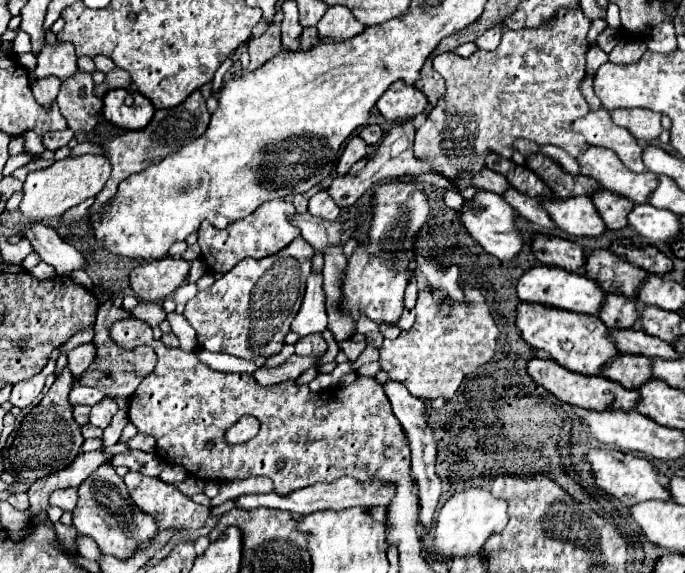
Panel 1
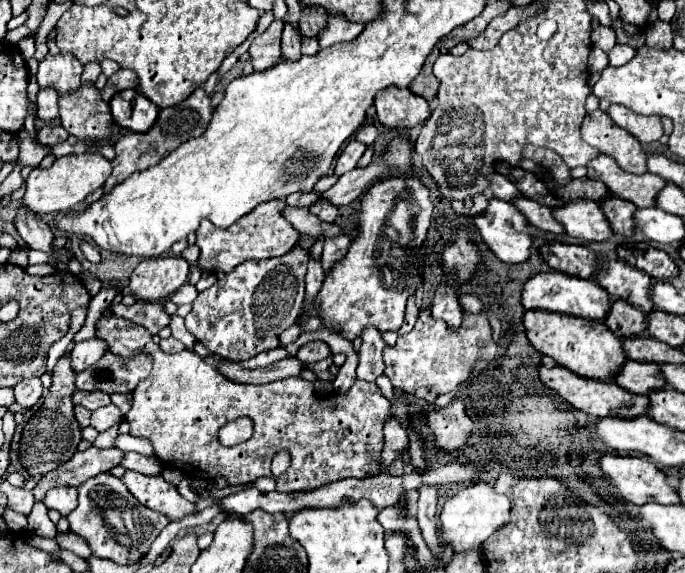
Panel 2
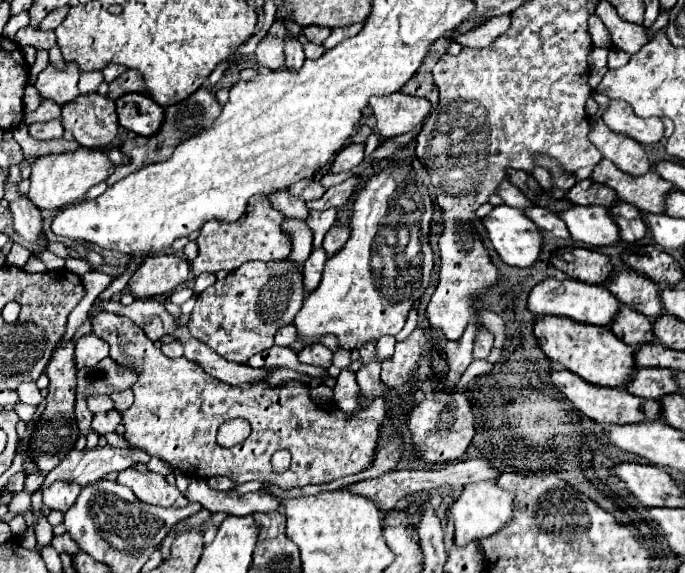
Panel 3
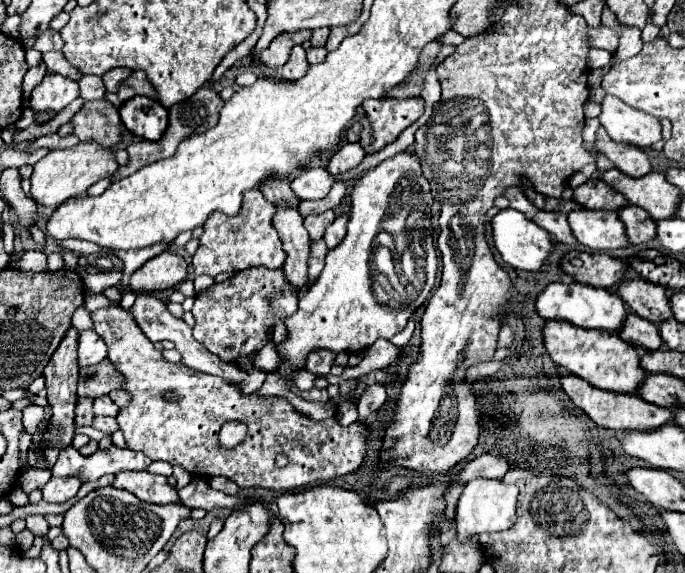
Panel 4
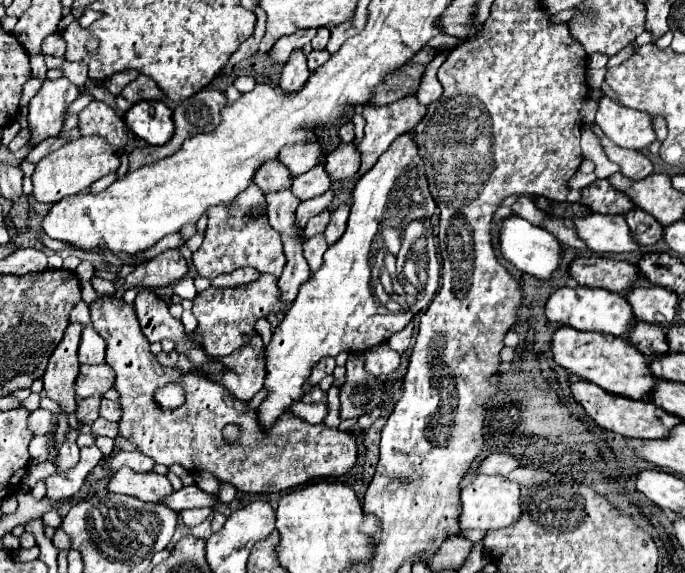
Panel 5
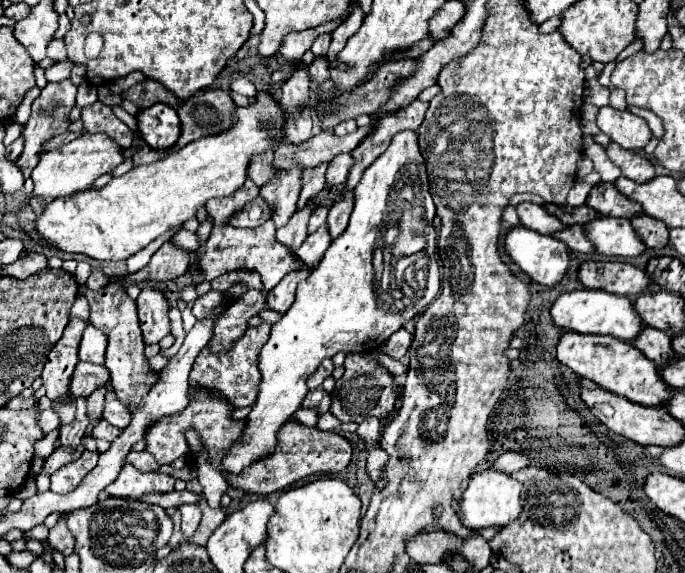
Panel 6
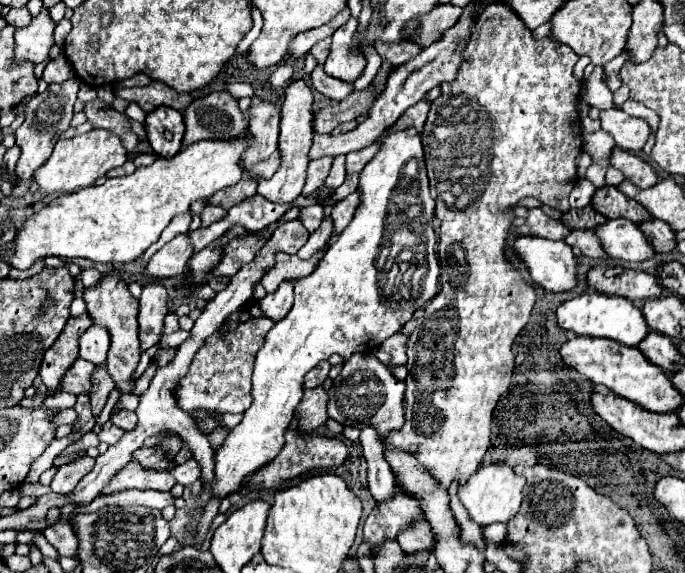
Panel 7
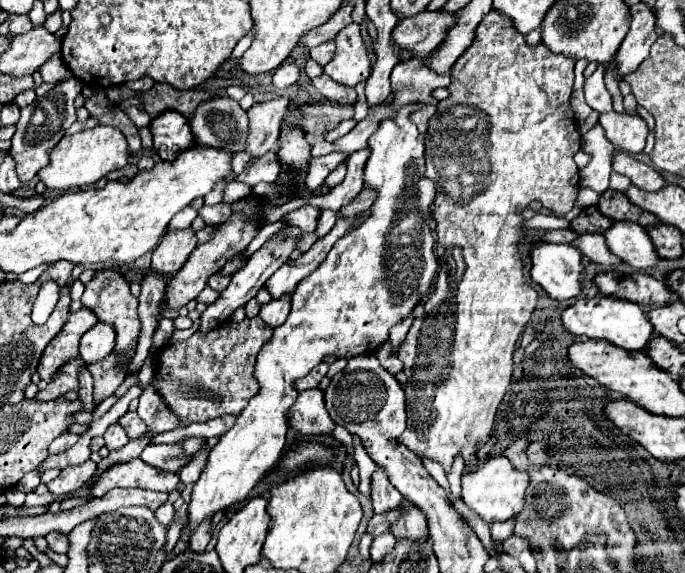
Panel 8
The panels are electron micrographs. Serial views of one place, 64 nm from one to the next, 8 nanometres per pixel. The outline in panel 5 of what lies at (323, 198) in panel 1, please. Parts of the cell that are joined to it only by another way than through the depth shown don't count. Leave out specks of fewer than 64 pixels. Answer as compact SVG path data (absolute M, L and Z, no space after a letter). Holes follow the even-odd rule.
M324 210L320 216L314 216L312 220L308 220L308 224L304 228L304 236L312 238L312 236L324 232L324 228L328 226L328 220L330 220L330 210Z

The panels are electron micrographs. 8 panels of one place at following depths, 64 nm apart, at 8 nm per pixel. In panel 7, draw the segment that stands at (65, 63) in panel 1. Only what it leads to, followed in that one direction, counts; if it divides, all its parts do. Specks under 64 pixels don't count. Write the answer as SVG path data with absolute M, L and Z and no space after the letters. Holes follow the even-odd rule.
M70 78L62 84L50 84L46 92L34 96L26 108L26 120L24 124L16 130L16 144L20 146L22 154L20 160L16 164L16 176L20 176L20 180L31 180L34 170L44 164L54 148L54 144L58 142L60 134L64 130L68 130L70 120L72 120L72 108L76 102L76 94L78 94L78 80Z

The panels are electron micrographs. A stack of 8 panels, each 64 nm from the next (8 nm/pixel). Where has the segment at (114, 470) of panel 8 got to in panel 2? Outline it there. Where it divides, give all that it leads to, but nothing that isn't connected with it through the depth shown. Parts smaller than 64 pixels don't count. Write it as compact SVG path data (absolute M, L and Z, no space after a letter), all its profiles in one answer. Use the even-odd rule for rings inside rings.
M126 470L122 476L122 482L130 490L130 494L144 504L146 508L152 508L156 512L164 512L170 522L182 520L186 516L196 514L196 504L188 502L176 486L162 480L162 476L144 476L140 472Z

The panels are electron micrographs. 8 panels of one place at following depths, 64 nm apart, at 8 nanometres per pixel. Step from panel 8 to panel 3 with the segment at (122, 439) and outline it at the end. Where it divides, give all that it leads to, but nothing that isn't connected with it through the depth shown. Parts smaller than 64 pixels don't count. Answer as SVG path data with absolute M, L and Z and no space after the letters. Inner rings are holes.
M118 410L98 412L98 414L94 414L94 418L92 418L92 430L96 430L98 434L114 432L118 424L120 424L120 412L118 412Z

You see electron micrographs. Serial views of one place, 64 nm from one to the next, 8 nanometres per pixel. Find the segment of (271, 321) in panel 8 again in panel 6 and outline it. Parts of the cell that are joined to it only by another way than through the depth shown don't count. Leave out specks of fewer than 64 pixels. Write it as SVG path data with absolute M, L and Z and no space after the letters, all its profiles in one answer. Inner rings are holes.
M292 252L296 264L298 264L298 270L296 272L288 272L288 276L284 276L284 280L280 280L280 284L276 284L276 288L268 294L268 308L270 310L276 310L280 314L284 314L290 306L292 306L292 300L294 300L294 294L296 294L296 286L308 278L310 274L310 268L298 260L298 256Z

